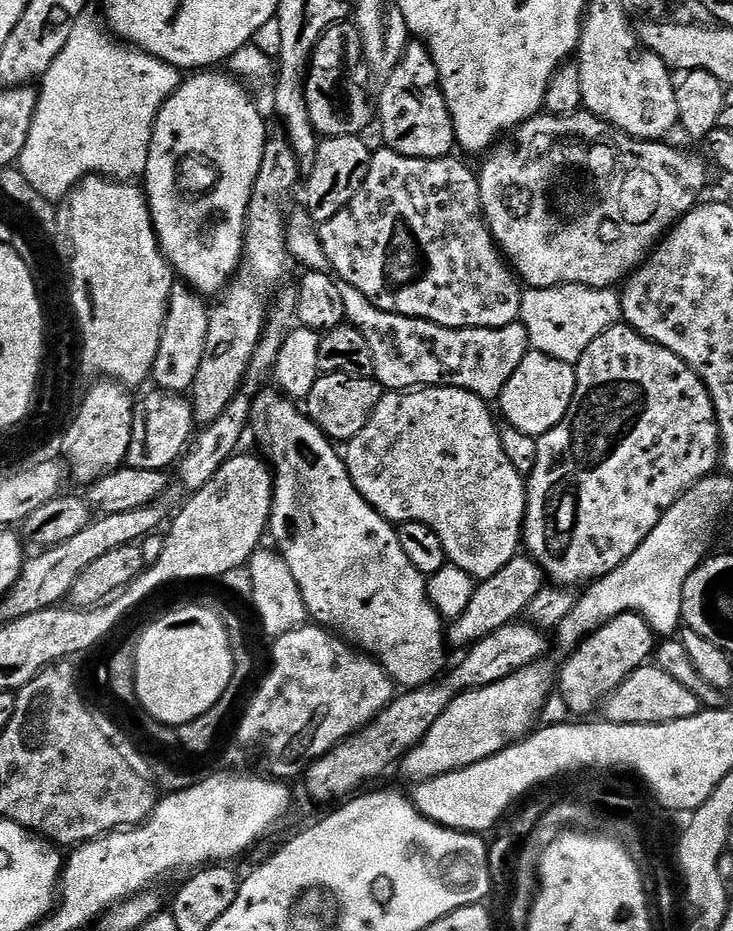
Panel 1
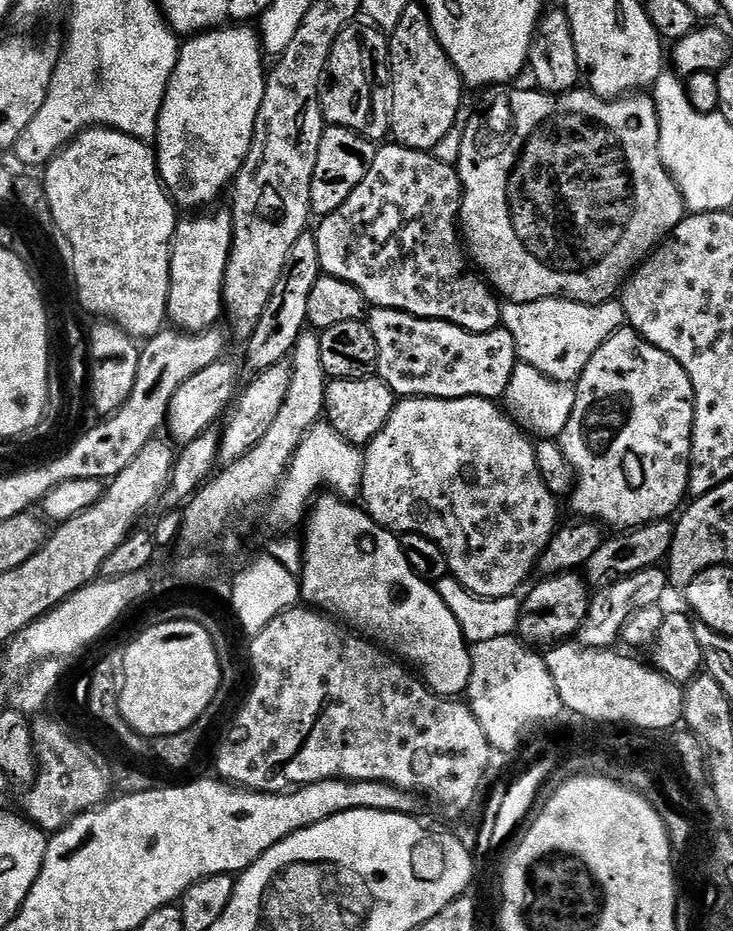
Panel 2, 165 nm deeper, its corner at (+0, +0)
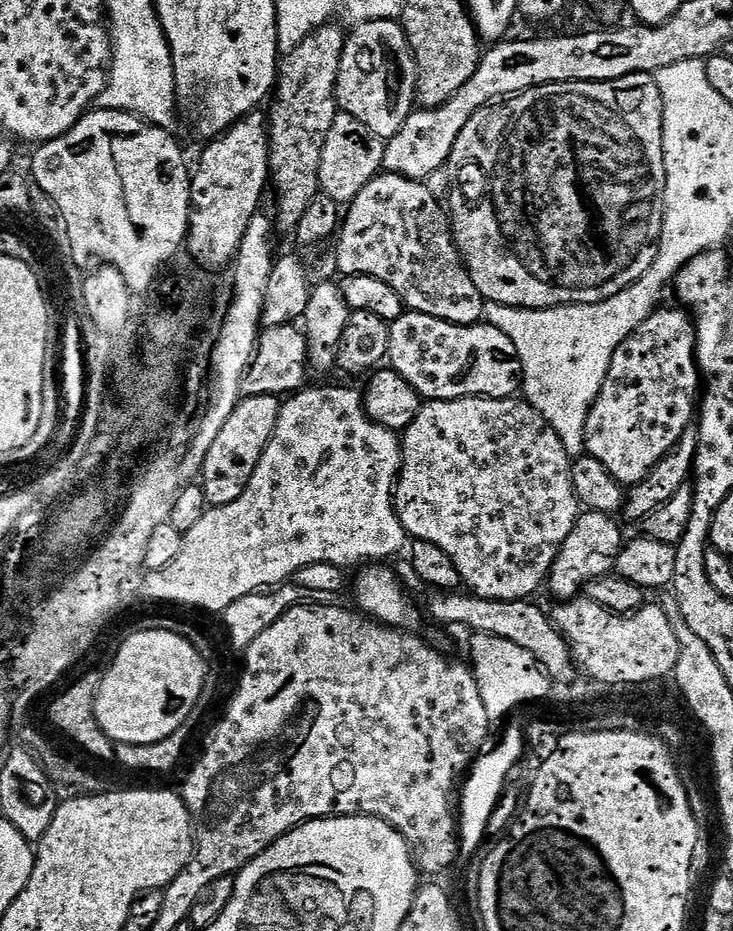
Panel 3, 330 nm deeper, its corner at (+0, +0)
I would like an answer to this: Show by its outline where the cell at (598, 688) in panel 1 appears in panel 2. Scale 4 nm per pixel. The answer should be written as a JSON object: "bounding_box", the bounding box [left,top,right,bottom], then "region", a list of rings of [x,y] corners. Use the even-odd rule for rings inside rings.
{"bounding_box":[578,566,669,649],"region":[[[657,566],[638,570],[626,578],[613,584],[605,584],[591,593],[586,610],[586,618],[582,622],[578,633],[579,643],[585,648],[611,649],[619,641],[622,626],[630,622],[630,618],[642,606],[654,606],[663,601],[664,591],[669,591],[668,574],[663,567]]]}

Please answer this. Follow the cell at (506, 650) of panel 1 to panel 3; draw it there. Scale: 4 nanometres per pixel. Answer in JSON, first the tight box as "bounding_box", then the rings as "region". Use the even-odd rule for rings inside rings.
{"bounding_box":[546,511,622,602],"region":[[[581,511],[574,522],[574,530],[566,534],[566,542],[558,550],[551,570],[548,571],[546,588],[560,602],[575,600],[587,589],[590,582],[609,575],[615,569],[616,559],[622,547],[620,528],[613,517],[604,512]]]}

